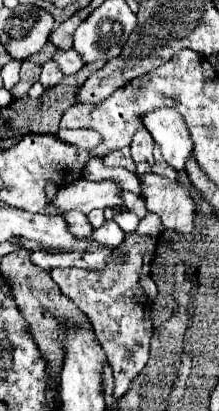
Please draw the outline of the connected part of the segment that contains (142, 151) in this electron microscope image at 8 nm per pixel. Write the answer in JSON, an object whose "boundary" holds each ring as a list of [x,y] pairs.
{"boundary":[[[141,128],[133,136],[131,156],[133,156],[135,164],[137,164],[137,174],[143,174],[143,168],[149,168],[149,166],[155,164],[155,160],[153,160],[153,146],[155,146],[155,142],[153,142],[151,134],[145,128]]]}

